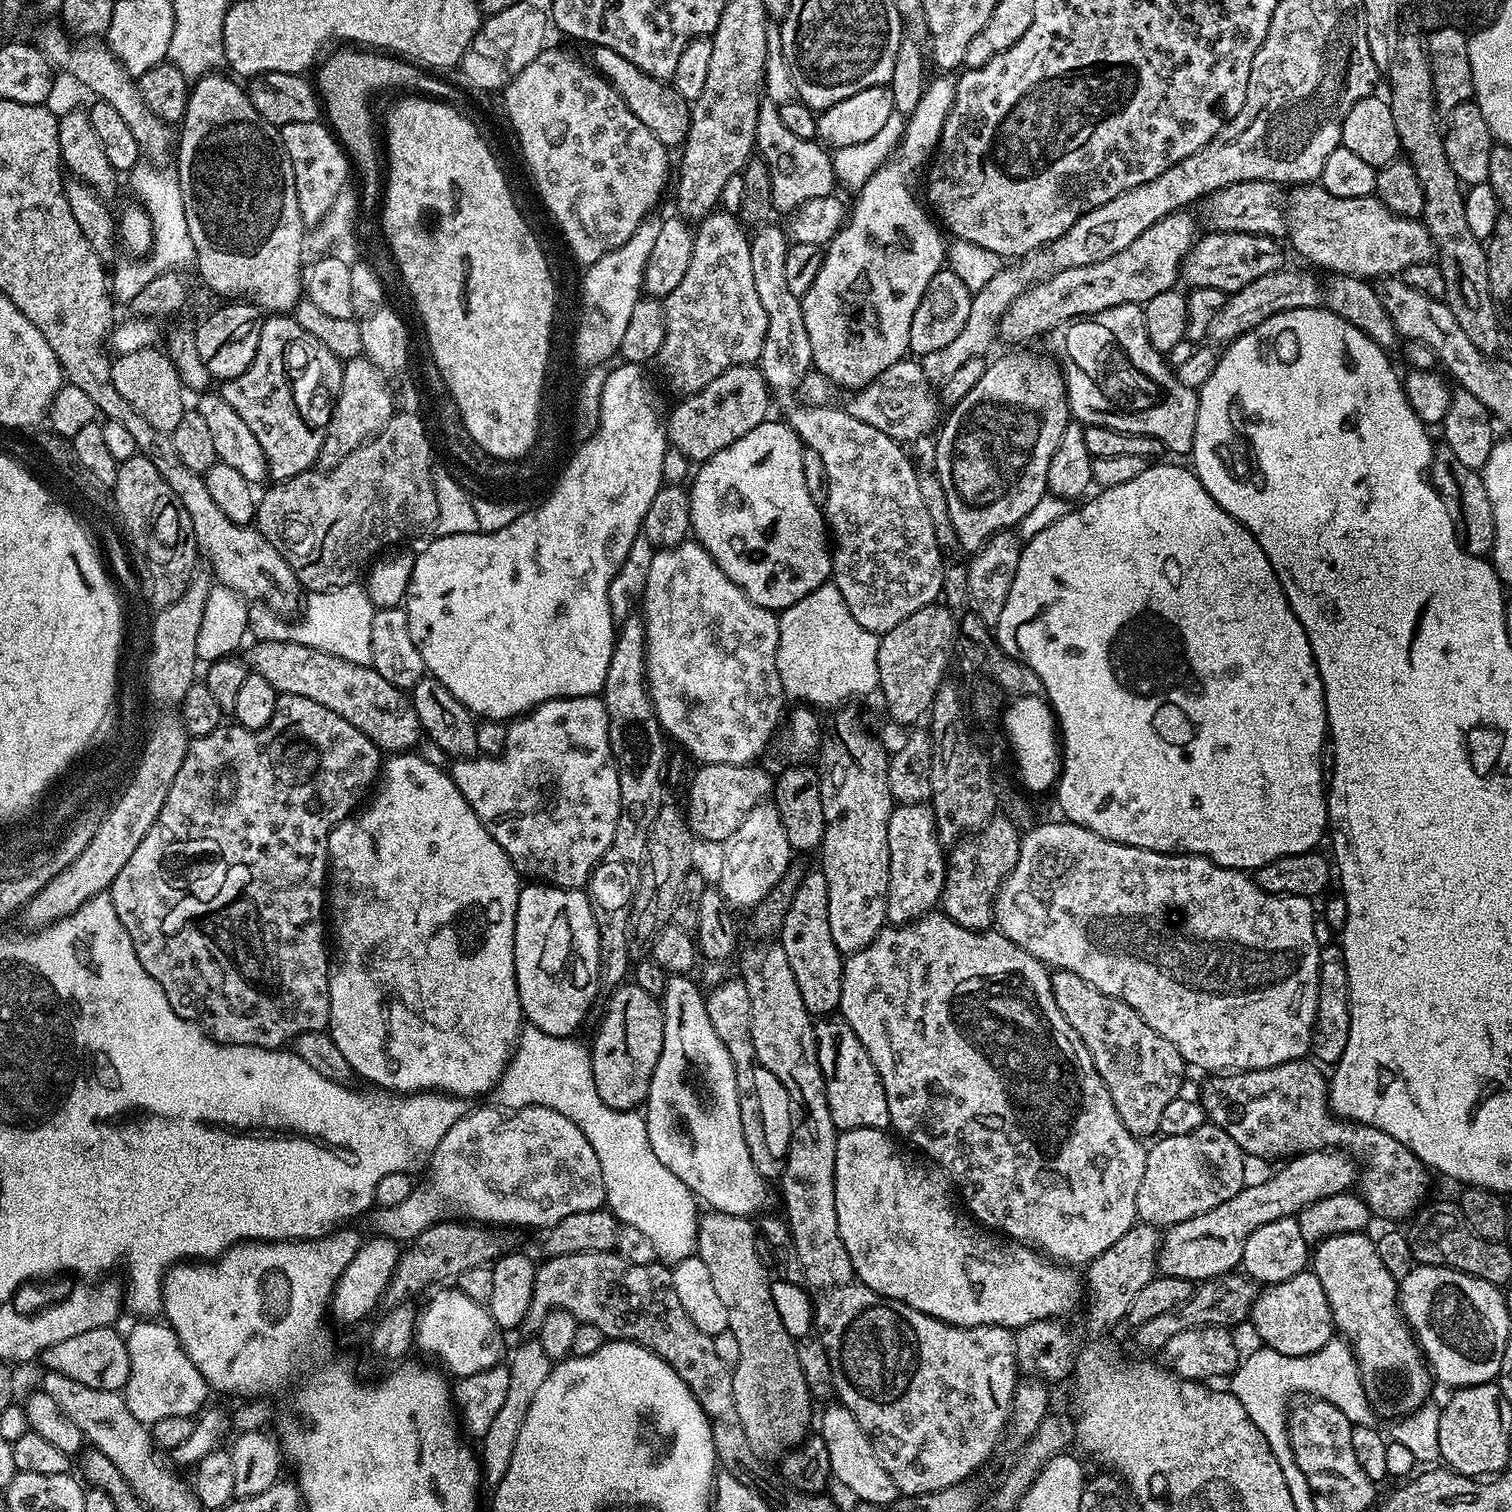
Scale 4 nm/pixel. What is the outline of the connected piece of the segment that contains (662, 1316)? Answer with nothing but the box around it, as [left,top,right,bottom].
[523,1250,777,1494]

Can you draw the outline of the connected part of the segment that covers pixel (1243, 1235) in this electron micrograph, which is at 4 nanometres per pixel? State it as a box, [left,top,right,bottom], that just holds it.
[1159,1150,1358,1282]

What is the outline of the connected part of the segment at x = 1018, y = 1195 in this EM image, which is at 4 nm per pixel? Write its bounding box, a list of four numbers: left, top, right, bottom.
[838,914,1148,1266]

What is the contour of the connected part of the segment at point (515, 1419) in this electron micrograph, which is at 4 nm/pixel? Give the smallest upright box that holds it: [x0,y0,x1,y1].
[480,1338,552,1486]

